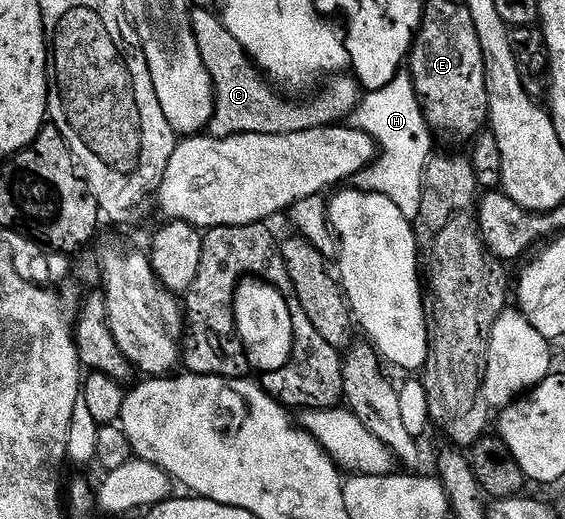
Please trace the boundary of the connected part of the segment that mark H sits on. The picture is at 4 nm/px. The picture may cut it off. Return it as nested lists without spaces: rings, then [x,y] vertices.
[[[398,72],[383,88],[365,90],[351,111],[351,122],[367,132],[378,148],[375,160],[355,175],[356,185],[387,196],[405,218],[416,219],[421,214],[423,168],[434,149],[434,135],[425,123],[415,84],[408,72]]]

